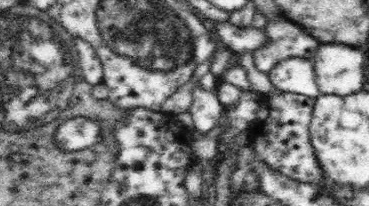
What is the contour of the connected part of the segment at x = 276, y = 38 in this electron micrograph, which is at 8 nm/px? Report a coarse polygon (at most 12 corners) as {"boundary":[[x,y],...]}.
{"boundary":[[286,18],[263,27],[268,42],[253,51],[270,74],[288,58],[312,60],[322,43]]}

